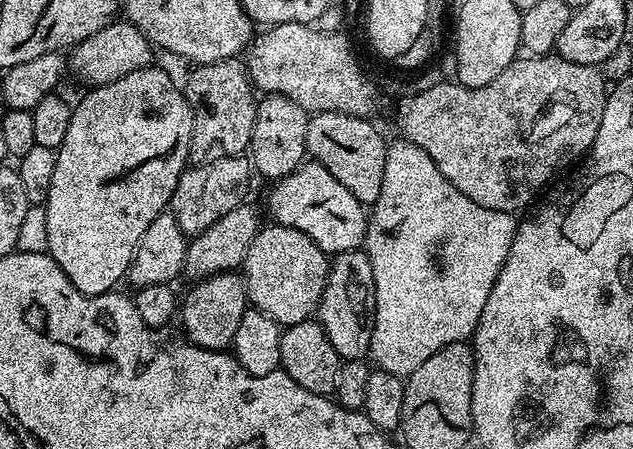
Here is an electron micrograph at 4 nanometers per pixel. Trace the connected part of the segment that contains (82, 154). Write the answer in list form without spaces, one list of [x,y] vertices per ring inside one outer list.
[[[157,67],[140,68],[110,84],[90,87],[86,91],[89,93],[81,101],[76,101],[73,104],[71,126],[67,126],[67,138],[63,138],[61,147],[56,149],[55,174],[51,178],[51,190],[43,205],[47,214],[48,255],[52,256],[53,261],[63,270],[63,274],[67,274],[67,278],[75,286],[75,290],[79,290],[83,296],[102,296],[105,292],[114,291],[120,285],[117,283],[126,279],[133,255],[137,253],[137,247],[143,234],[149,229],[151,222],[155,222],[159,213],[170,207],[175,186],[190,159],[189,143],[193,137],[193,113],[189,110],[188,99],[178,85],[177,88],[173,85],[172,78],[163,69]]]

